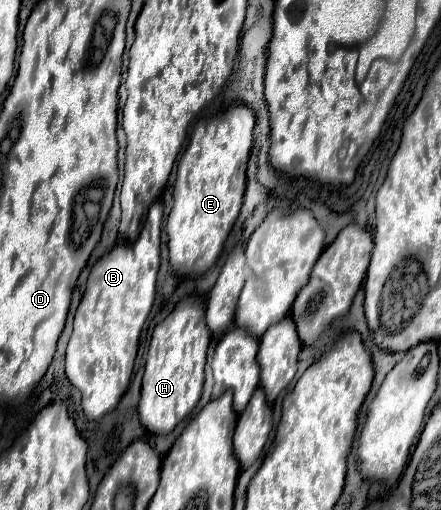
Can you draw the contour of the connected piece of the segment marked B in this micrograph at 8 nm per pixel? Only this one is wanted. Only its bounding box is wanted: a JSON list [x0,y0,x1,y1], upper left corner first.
[65,200,163,420]

